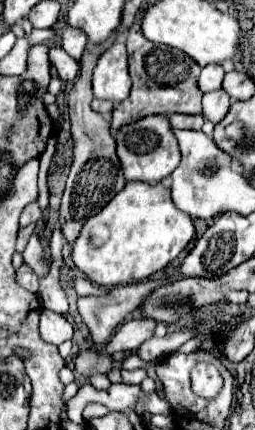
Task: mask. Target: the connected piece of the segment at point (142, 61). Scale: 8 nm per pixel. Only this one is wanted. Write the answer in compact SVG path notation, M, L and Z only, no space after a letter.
M134 23L128 31L126 39L128 47L128 61L130 61L130 77L132 77L132 91L128 99L118 103L112 111L110 129L118 131L120 127L134 123L146 115L172 115L172 113L184 113L184 115L200 115L202 113L202 91L198 89L198 75L200 65L184 51L176 51L172 47L164 47L158 43L152 43L140 35L140 23Z

